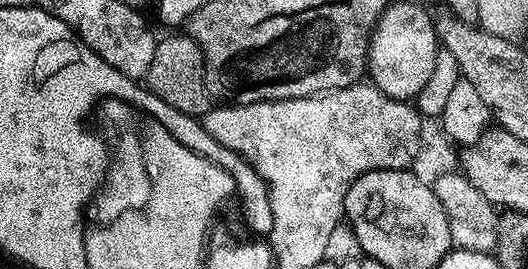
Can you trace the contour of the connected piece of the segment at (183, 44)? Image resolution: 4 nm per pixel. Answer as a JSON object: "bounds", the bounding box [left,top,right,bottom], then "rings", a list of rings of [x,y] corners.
{"bounds":[145,32,213,116],"rings":[[[171,32],[168,38],[160,37],[155,43],[153,64],[145,79],[146,89],[156,94],[165,104],[177,108],[177,112],[202,116],[211,109],[213,99],[209,89],[207,67],[203,65],[203,53],[194,38],[187,32]]]}

